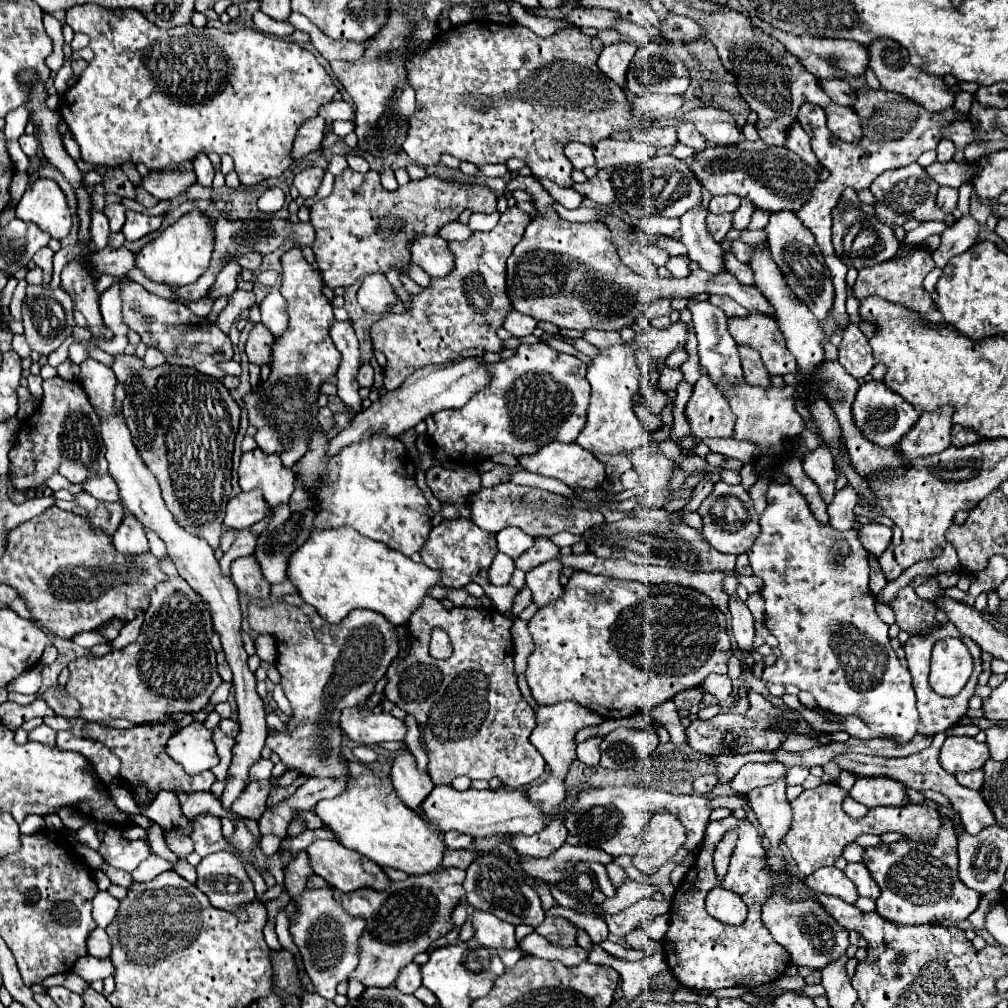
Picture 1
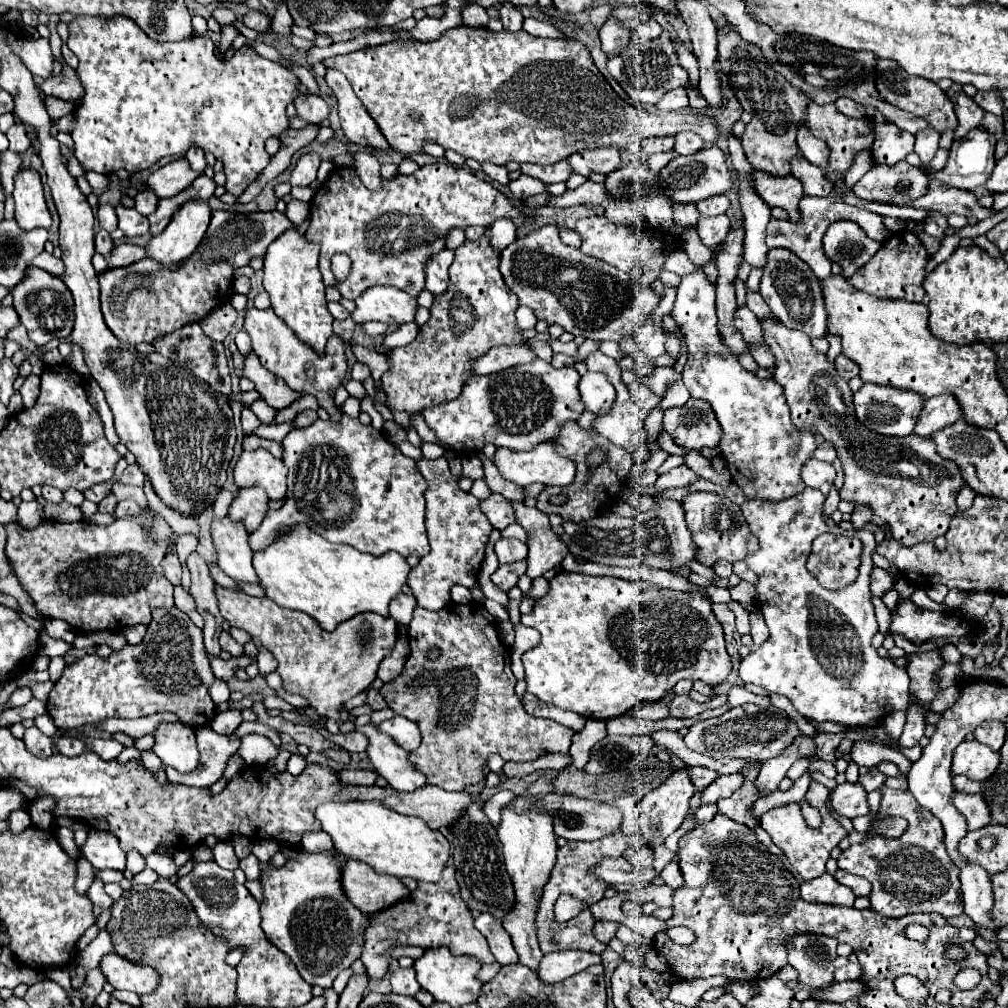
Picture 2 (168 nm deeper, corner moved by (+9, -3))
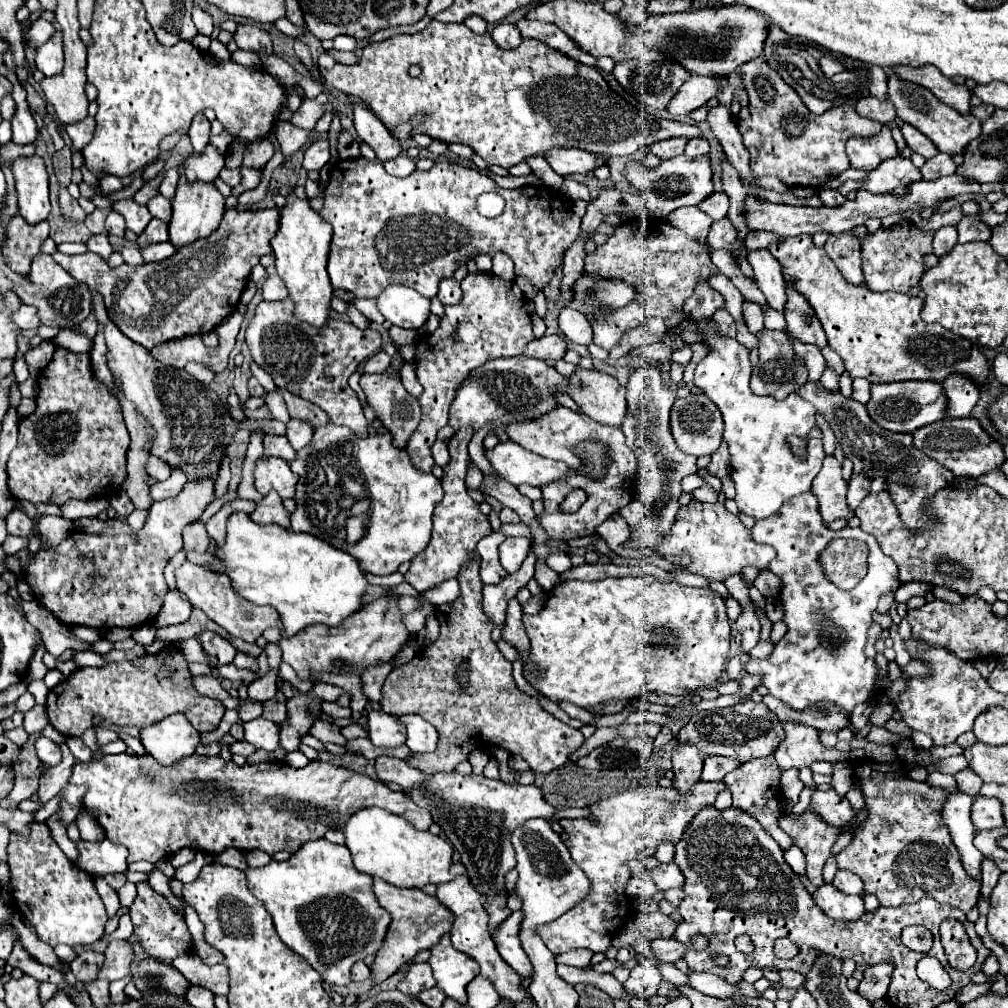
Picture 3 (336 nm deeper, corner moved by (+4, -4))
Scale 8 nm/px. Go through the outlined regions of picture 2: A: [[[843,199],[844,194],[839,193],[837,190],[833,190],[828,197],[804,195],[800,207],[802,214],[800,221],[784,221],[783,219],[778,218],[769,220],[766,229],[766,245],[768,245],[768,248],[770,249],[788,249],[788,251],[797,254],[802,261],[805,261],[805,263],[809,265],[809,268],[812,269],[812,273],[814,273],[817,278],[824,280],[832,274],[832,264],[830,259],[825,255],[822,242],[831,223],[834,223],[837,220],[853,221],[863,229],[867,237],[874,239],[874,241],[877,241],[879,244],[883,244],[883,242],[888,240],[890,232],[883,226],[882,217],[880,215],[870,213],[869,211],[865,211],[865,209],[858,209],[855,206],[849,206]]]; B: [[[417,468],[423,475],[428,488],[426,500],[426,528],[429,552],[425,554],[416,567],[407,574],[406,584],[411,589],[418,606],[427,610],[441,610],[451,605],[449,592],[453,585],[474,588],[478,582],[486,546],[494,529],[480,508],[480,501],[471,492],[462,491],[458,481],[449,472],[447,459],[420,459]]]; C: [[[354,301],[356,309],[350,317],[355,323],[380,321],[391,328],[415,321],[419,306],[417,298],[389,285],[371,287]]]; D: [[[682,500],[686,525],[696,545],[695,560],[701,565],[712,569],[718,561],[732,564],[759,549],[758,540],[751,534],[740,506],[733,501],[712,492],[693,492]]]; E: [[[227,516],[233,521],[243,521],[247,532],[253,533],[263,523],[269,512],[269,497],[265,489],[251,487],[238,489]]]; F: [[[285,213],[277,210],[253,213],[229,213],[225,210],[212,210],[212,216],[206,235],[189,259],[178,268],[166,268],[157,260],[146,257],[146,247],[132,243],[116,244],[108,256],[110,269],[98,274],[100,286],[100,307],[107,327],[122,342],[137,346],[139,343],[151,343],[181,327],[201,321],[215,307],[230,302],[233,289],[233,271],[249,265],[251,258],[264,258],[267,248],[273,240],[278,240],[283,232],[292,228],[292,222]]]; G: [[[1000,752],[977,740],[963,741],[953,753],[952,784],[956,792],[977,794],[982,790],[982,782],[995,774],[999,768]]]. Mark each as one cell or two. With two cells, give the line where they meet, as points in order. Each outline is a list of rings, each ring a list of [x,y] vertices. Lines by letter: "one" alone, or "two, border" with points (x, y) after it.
A: one
B: one
C: one
D: one
E: one
F: two, border (146, 257), (132, 264), (110, 268)
G: two, border (952, 776), (963, 774), (972, 780), (981, 782)

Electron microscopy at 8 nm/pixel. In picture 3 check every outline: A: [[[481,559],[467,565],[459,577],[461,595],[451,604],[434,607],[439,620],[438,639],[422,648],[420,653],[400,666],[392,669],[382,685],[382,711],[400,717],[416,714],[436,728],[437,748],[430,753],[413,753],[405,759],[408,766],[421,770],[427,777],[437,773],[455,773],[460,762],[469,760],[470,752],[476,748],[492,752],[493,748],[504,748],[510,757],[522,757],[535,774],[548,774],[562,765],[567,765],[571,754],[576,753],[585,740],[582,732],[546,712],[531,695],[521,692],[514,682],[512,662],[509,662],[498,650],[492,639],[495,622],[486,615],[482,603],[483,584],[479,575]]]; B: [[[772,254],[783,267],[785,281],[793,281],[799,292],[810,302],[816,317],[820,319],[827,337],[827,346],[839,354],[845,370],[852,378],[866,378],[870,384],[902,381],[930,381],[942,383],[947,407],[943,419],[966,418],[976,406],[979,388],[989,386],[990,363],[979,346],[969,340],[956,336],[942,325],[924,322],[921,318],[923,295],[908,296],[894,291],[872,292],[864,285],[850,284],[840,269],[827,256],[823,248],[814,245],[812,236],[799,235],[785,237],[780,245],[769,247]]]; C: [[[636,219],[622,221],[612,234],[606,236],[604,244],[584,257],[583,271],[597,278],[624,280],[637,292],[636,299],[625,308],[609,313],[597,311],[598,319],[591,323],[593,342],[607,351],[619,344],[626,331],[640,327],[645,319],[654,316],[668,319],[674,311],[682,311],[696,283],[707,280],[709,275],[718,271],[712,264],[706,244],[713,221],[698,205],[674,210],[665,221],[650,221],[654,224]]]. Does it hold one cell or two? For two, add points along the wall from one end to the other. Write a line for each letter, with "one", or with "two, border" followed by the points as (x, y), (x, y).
A: one
B: two, border (940, 382), (947, 375), (954, 373), (964, 375), (979, 387)
C: two, border (665, 220), (674, 227), (681, 229), (695, 241), (705, 244)

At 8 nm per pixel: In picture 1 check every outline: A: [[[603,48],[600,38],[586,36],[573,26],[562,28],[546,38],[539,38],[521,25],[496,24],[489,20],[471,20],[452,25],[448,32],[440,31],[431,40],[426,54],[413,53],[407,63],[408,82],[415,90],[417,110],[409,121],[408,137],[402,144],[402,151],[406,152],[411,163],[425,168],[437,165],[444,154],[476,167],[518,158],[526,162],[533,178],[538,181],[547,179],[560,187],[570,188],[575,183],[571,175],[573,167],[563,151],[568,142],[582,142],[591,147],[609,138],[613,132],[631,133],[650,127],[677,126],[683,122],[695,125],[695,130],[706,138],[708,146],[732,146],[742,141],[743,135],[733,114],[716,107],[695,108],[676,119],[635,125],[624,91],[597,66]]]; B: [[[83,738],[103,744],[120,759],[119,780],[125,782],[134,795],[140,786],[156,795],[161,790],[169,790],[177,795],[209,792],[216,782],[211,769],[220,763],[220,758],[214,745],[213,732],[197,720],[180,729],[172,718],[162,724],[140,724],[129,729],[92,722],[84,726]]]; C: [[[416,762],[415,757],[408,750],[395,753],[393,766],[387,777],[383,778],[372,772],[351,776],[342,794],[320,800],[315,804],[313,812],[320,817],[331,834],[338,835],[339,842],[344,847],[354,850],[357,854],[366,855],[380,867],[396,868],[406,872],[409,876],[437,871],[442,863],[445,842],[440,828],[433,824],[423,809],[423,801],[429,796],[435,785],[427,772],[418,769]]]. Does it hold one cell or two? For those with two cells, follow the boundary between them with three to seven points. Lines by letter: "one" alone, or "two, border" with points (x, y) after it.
A: one
B: two, border (179, 729), (167, 740), (165, 751), (188, 774), (194, 775), (205, 770), (210, 771)
C: two, border (388, 775), (395, 793), (430, 829), (441, 835)

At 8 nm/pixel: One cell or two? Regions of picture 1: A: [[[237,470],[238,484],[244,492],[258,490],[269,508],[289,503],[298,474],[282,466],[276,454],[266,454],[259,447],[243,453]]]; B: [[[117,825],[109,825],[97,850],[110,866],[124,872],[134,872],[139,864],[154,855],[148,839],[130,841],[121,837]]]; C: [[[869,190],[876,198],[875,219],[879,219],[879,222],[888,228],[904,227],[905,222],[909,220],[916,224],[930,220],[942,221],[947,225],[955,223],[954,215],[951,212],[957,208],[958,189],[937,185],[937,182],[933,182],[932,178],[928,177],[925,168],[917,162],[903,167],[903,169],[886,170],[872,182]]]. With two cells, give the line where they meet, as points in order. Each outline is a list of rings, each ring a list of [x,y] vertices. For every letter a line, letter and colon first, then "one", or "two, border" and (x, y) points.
A: one
B: one
C: two, border (940, 186), (936, 192), (935, 203), (950, 213)

